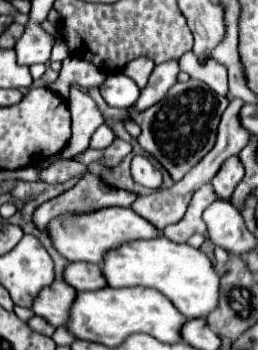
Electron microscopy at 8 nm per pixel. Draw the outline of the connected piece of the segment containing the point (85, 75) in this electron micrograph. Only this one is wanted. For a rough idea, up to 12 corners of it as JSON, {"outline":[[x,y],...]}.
{"outline":[[68,57],[48,87],[68,99],[70,85],[100,87],[106,73]]}

